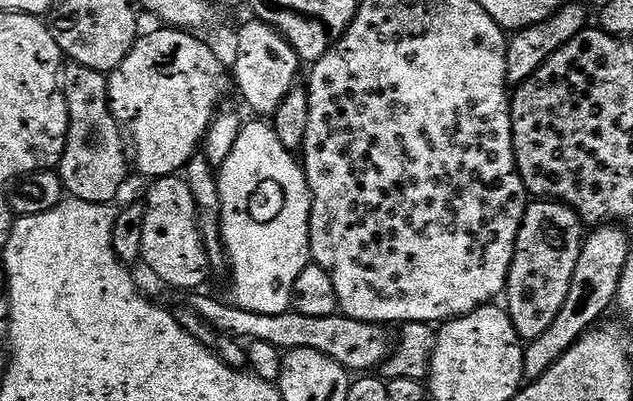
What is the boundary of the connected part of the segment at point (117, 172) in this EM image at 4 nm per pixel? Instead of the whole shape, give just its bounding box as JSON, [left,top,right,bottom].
[56,63,130,204]

